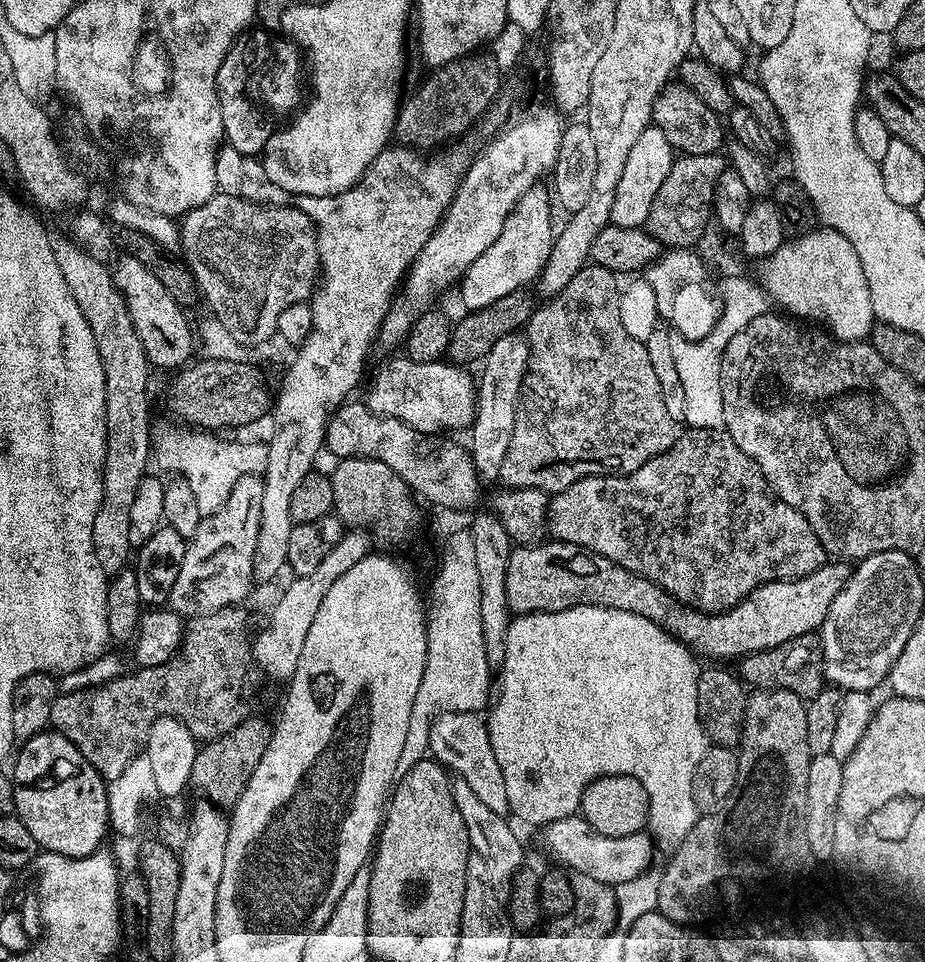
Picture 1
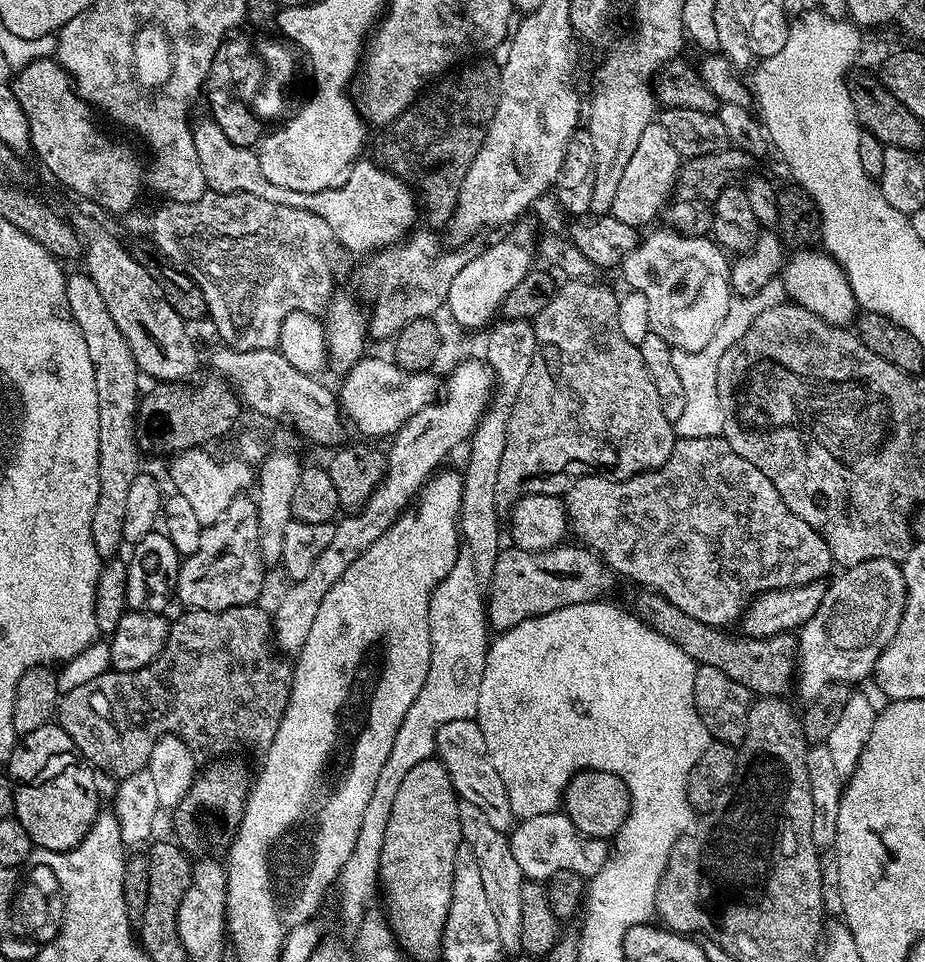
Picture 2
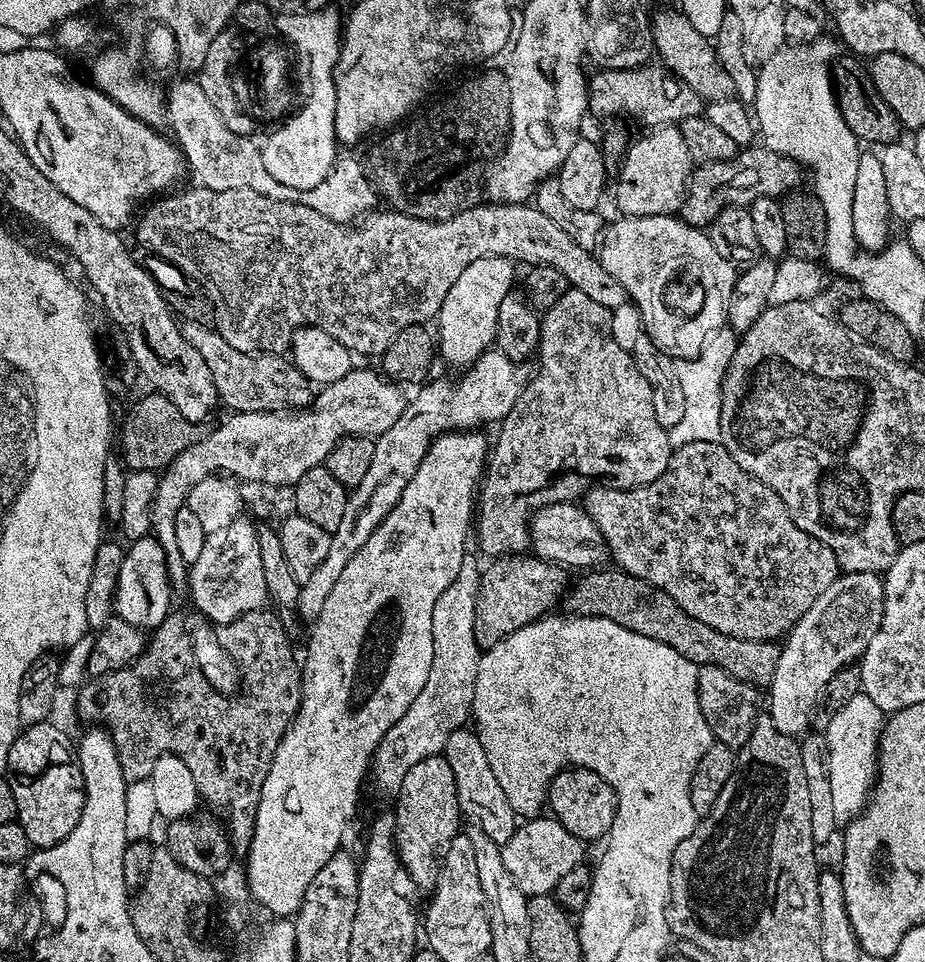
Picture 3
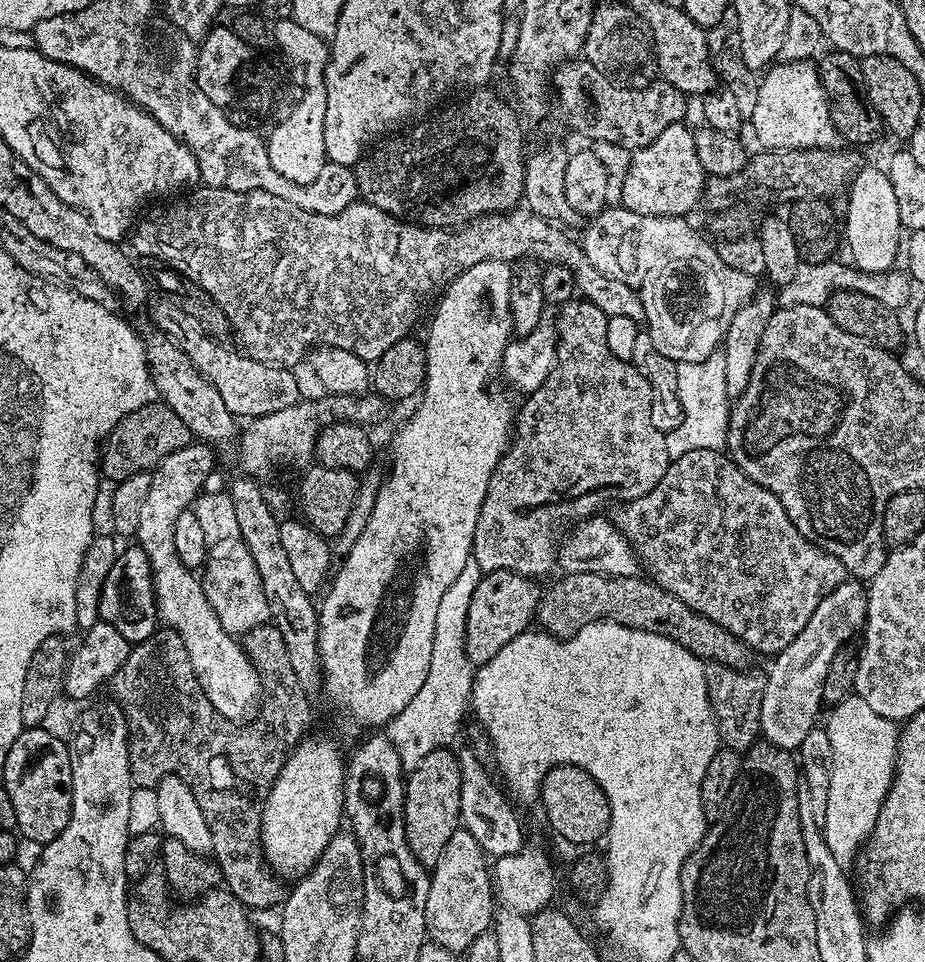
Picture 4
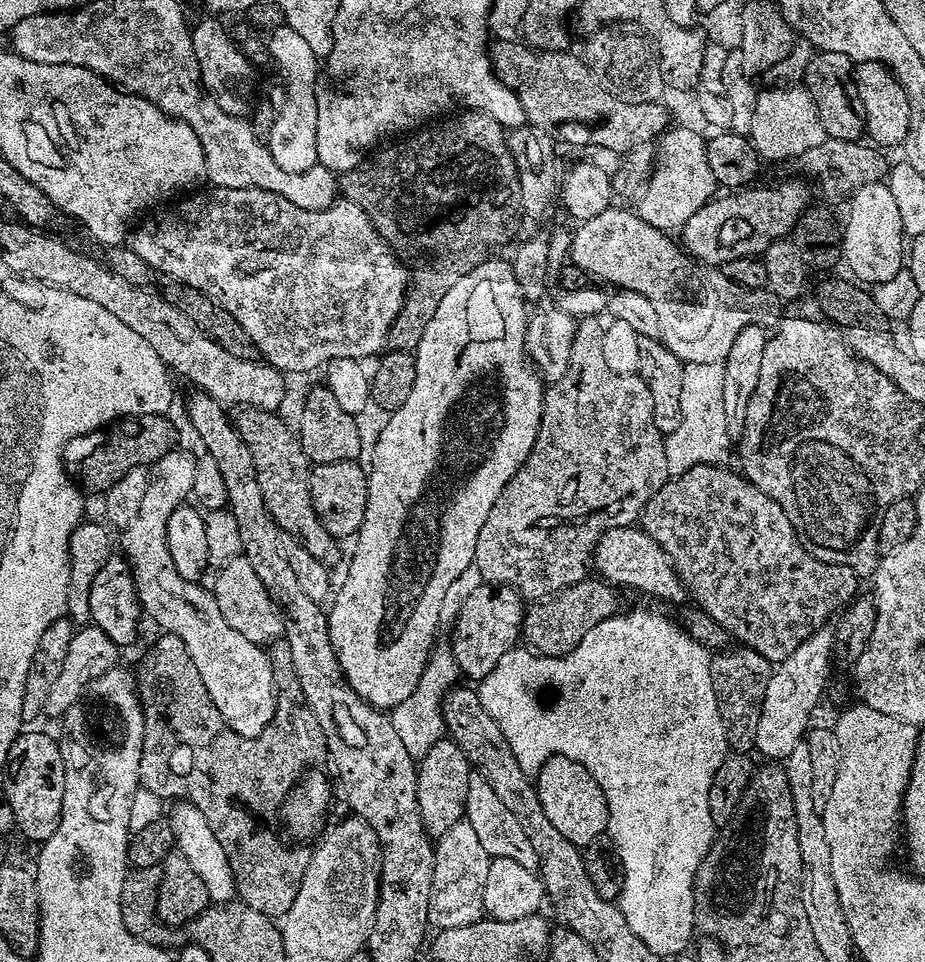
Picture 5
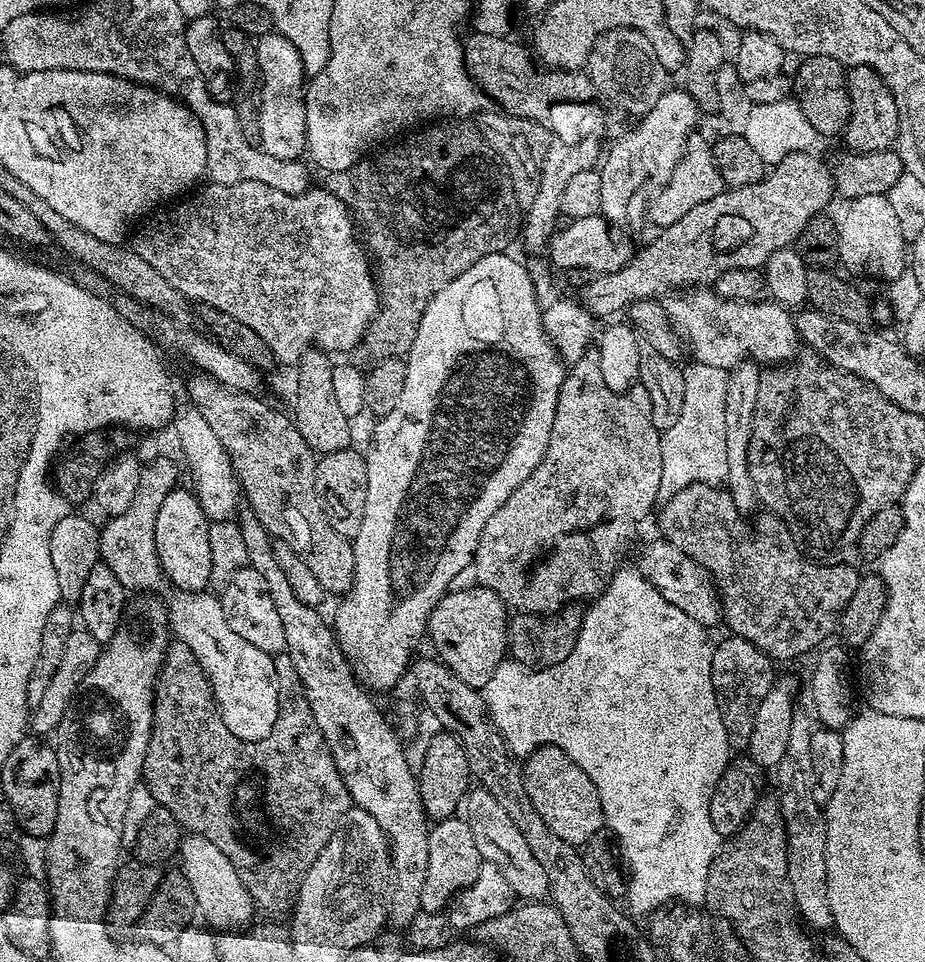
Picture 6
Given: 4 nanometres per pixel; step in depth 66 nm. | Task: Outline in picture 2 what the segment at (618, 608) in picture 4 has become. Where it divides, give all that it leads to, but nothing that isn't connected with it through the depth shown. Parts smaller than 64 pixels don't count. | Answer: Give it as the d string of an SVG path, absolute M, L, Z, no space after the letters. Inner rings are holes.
M640 590L636 596L635 615L662 634L674 646L678 646L697 665L705 664L720 668L722 674L730 674L734 682L742 682L746 690L750 690L757 697L785 695L788 688L788 639L787 635L761 636L755 638L737 634L737 636L723 636L721 629L710 626L706 622L698 622L698 618L690 618L674 602L670 602L662 594L651 590Z

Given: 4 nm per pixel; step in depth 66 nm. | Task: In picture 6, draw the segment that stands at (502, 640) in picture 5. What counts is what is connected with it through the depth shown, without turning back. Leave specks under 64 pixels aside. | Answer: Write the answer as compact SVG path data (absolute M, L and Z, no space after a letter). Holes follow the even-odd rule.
M473 586L466 590L450 590L434 606L428 619L427 639L436 647L435 655L466 686L483 689L494 670L508 652L508 622L510 609L498 594L489 588Z

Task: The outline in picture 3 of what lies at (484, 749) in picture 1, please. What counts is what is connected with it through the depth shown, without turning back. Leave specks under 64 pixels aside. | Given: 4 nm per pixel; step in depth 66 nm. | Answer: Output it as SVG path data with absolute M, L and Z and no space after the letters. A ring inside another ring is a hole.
M462 727L450 738L446 738L446 746L442 753L446 762L450 762L450 770L454 770L454 786L458 794L460 811L465 817L472 819L473 825L479 826L486 838L493 840L495 844L503 845L516 833L518 817L510 808L509 799L505 791L498 784L490 764L486 758L486 752L482 750L482 742L476 737L475 731Z

